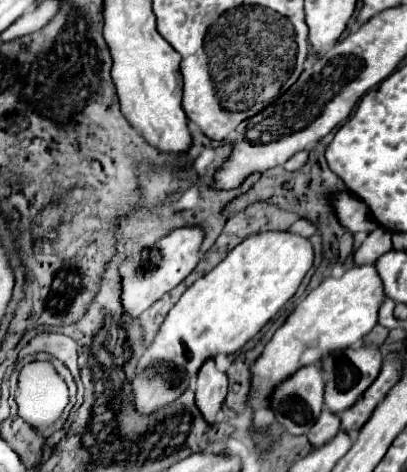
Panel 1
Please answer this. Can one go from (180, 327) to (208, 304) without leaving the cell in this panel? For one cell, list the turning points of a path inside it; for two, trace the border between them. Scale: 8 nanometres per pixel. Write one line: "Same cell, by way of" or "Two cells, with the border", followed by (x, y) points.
Same cell, by way of (194, 313)

